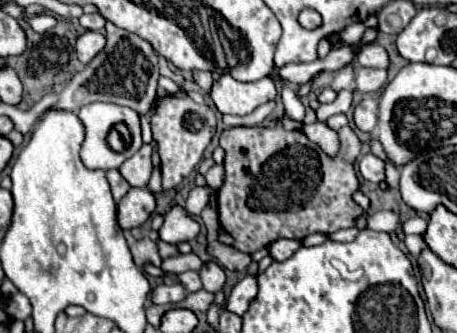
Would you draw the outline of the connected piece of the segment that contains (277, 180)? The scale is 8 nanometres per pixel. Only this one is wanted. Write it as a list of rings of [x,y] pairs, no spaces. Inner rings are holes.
[[[277,119],[271,127],[233,127],[221,133],[221,147],[225,149],[225,183],[217,191],[221,227],[235,237],[235,249],[255,253],[277,239],[305,239],[311,233],[335,233],[339,229],[355,227],[363,209],[353,201],[359,181],[353,169],[361,153],[361,141],[347,125],[341,129],[341,151],[331,159],[303,131],[289,131]]]

